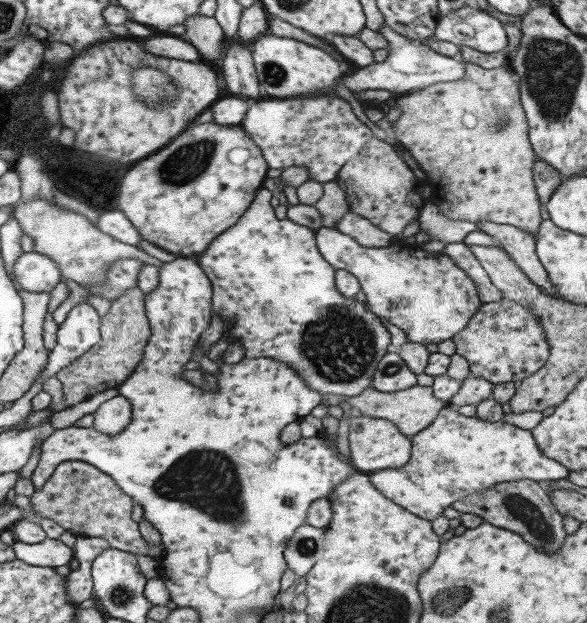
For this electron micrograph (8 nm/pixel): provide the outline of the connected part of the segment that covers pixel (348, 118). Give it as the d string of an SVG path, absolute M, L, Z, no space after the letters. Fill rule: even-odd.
M277 97L262 98L254 101L241 125L247 130L251 139L263 150L267 158L269 170L284 171L289 167L307 167L311 178L318 182L330 182L338 179L338 175L353 159L365 155L368 145L373 139L371 129L355 115L349 101L341 97Z

